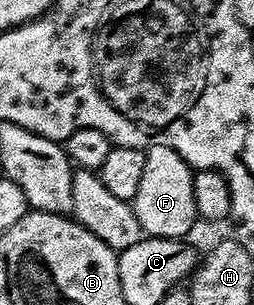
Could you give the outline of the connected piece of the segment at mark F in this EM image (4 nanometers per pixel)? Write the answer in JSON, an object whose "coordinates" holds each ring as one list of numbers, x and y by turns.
{"coordinates":[[151,145,146,150,144,176,132,203,143,235,151,238,185,239,196,223,196,204,192,196,194,174,190,166,171,146]]}

